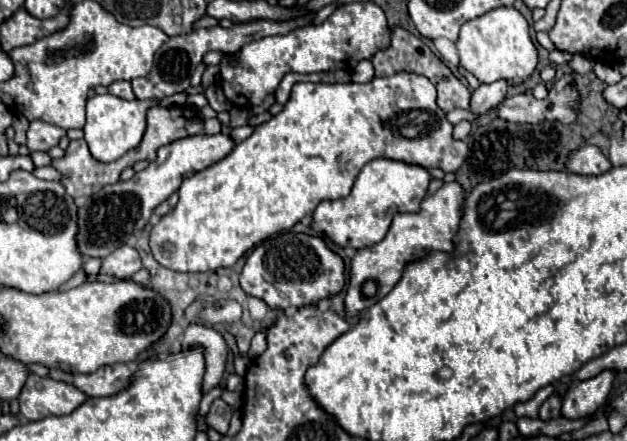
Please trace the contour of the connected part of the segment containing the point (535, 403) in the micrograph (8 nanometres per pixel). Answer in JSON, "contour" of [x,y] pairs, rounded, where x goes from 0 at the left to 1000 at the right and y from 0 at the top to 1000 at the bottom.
{"contour":[[[871,875],[871,880],[860,884],[845,907],[825,914],[820,921],[821,941],[826,948],[858,946],[860,925],[864,921],[864,912],[868,912],[868,907],[874,907],[874,893],[880,893],[880,889],[884,889],[884,875]]]}

